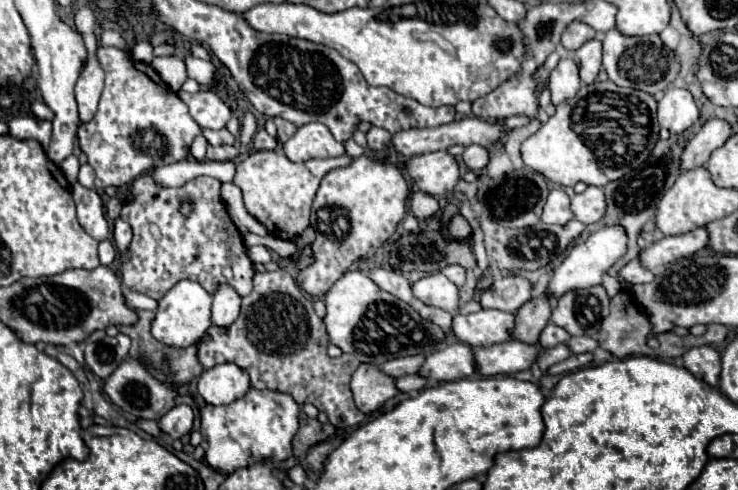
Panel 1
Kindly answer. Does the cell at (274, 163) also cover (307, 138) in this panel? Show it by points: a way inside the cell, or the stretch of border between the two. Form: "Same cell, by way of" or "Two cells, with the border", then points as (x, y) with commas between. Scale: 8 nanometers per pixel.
Two cells, with the border (282, 152), (291, 161), (294, 161), (295, 163), (305, 162), (309, 159), (314, 158), (335, 158), (340, 157), (341, 155), (346, 155)

